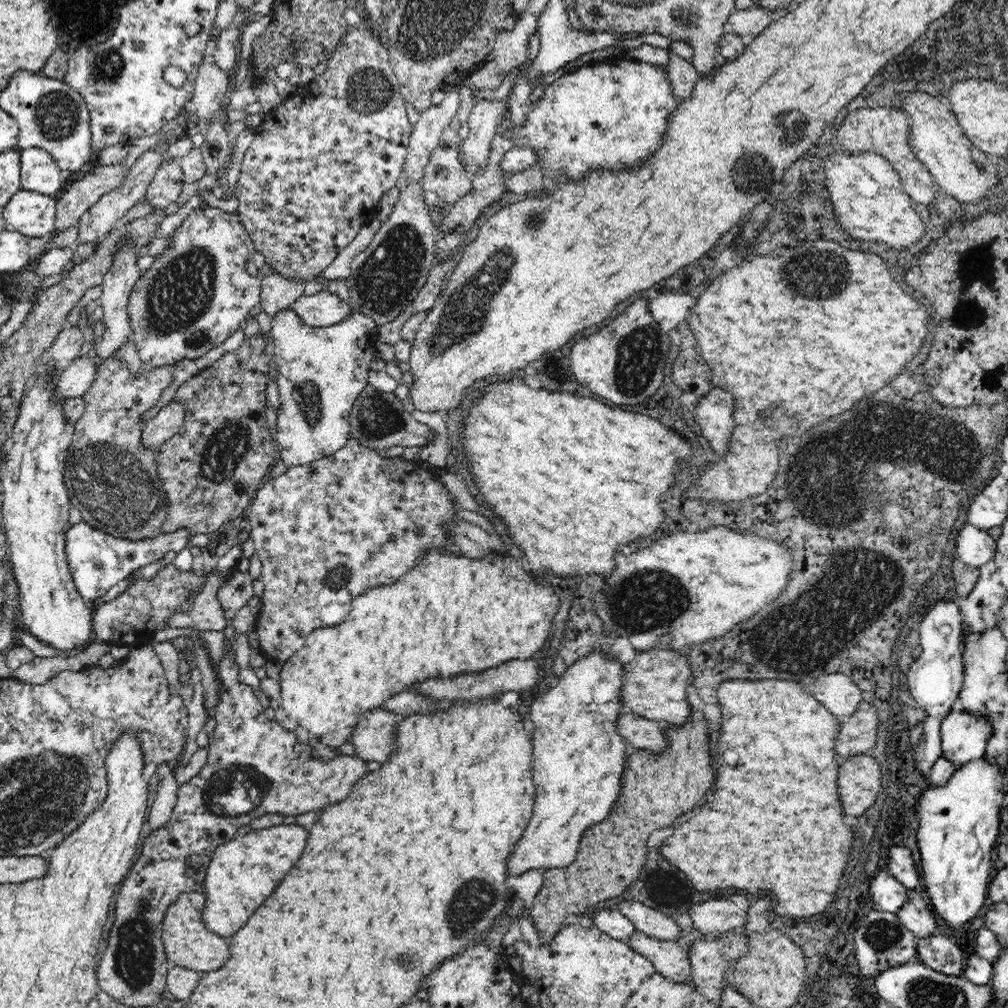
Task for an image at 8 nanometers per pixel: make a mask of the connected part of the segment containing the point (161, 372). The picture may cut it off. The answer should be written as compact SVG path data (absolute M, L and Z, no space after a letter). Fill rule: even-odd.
M118 351L114 357L100 364L88 390L81 395L86 401L86 406L82 418L74 423L73 439L68 447L63 477L70 505L78 509L83 520L96 530L102 530L116 538L146 539L161 533L160 524L164 522L167 500L164 498L164 492L160 490L160 477L156 469L158 450L148 449L140 439L145 425L140 416L158 404L164 390L174 381L174 375L171 367L167 365L154 367L150 371L145 367L139 375L134 375L126 367L122 351Z

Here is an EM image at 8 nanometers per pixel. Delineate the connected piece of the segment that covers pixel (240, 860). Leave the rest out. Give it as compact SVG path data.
M282 823L253 830L238 840L218 846L205 871L206 906L201 911L201 920L206 927L221 937L238 932L254 914L256 906L260 906L260 902L272 894L272 890L282 882L284 874L288 874L288 870L296 864L300 850L304 850L304 834L308 834L308 830L297 823Z

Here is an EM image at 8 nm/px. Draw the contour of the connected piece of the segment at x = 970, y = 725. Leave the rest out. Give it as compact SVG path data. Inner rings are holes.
M957 707L941 721L940 745L946 759L959 767L985 754L985 742L991 729L985 720L969 716Z

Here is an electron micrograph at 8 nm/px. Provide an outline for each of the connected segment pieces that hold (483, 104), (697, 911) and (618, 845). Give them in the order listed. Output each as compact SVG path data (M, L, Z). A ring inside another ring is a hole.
M479 94L476 104L471 105L469 135L461 142L457 157L467 174L473 178L488 166L488 152L497 131L496 127L507 110L507 102L488 101L484 94Z
M732 894L720 900L700 902L698 906L692 906L688 914L693 920L694 928L709 938L716 939L725 931L744 927L748 906L750 900L746 900L746 896Z
M690 703L689 718L684 723L679 725L663 723L663 725L665 725L664 742L668 748L662 754L656 754L648 748L638 749L628 756L621 774L618 800L612 806L608 816L582 833L582 840L580 840L580 846L572 864L562 869L554 868L545 871L544 884L534 898L533 905L528 909L540 942L548 942L557 930L566 926L565 918L570 914L579 916L589 914L596 909L598 902L620 896L644 872L642 868L646 864L649 850L646 842L650 834L654 830L672 826L672 822L676 822L676 818L680 818L684 810L692 810L692 806L696 806L696 802L700 802L704 794L708 792L708 788L712 786L714 770L712 770L712 757L710 756L711 737L703 711L692 707Z

